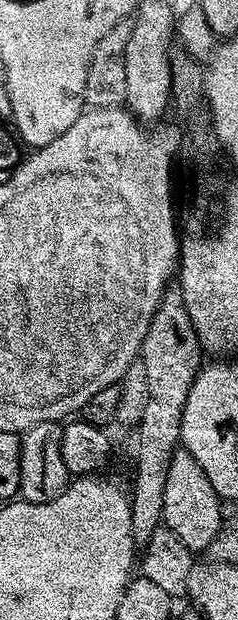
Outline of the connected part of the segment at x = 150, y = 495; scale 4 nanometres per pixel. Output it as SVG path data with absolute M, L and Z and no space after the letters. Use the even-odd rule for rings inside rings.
M178 285L168 286L149 321L141 348L145 381L149 381L149 405L145 405L145 417L137 428L139 452L135 455L135 488L129 491L131 536L139 549L149 545L149 537L153 537L153 533L163 523L165 477L169 477L171 458L181 441L179 429L189 389L201 370L199 355L199 338L193 329L193 321L189 321L185 297Z

